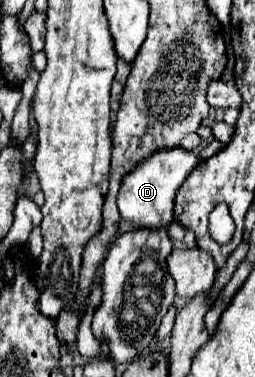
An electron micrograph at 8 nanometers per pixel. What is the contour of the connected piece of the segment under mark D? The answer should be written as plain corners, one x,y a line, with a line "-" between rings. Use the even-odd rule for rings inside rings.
183,148
173,150
159,150
155,158
147,158
143,166
137,166
127,174
127,178
121,182
119,194
117,194
117,206
125,220
141,226
141,228
163,228
173,220
173,206
175,206
175,194
179,192
181,184
187,180
191,170
199,164
199,158

